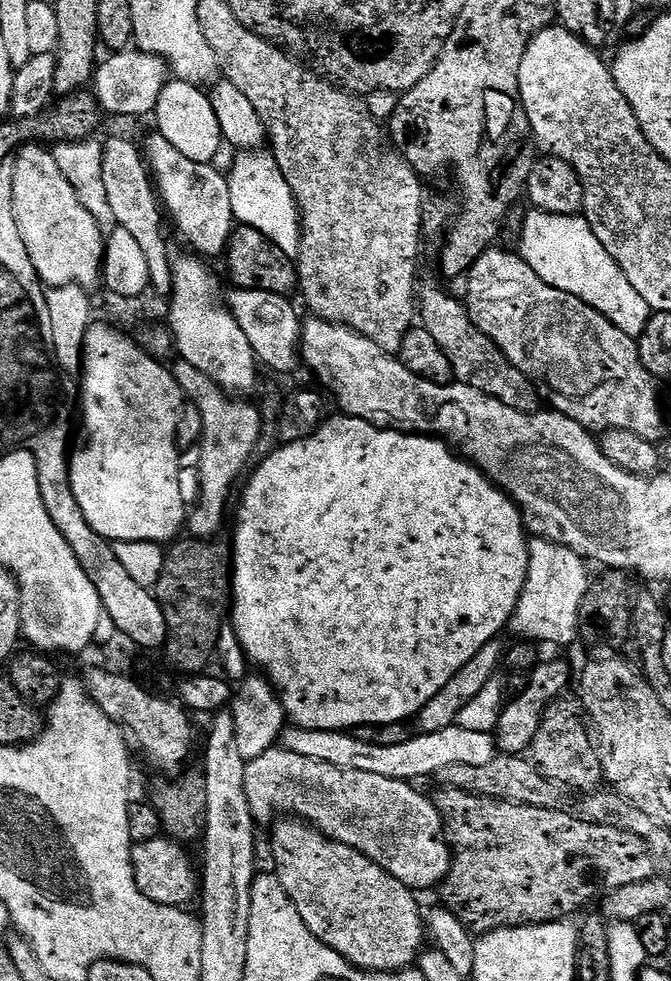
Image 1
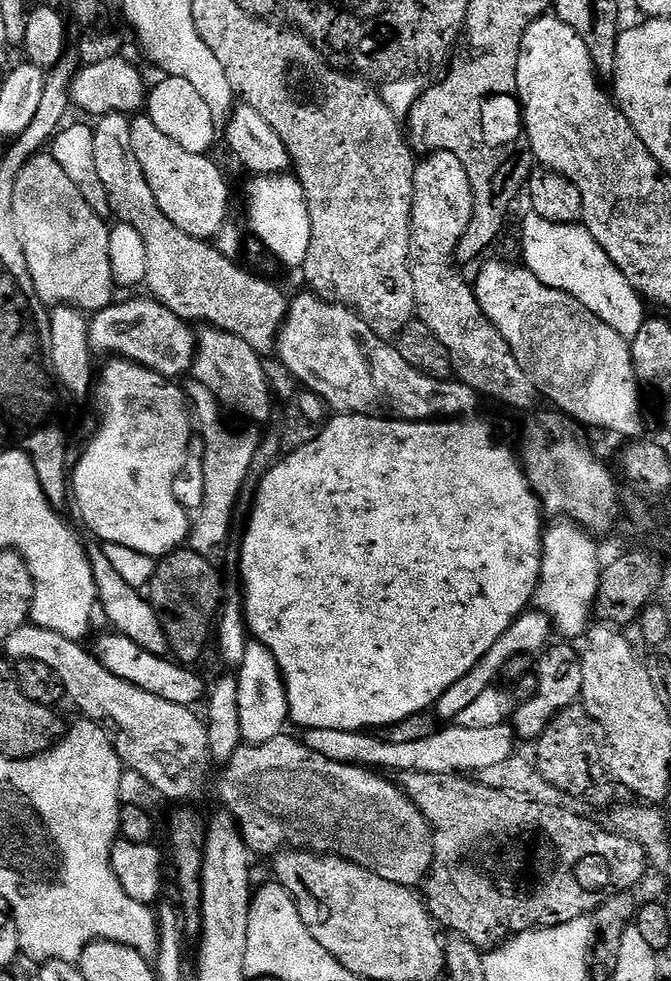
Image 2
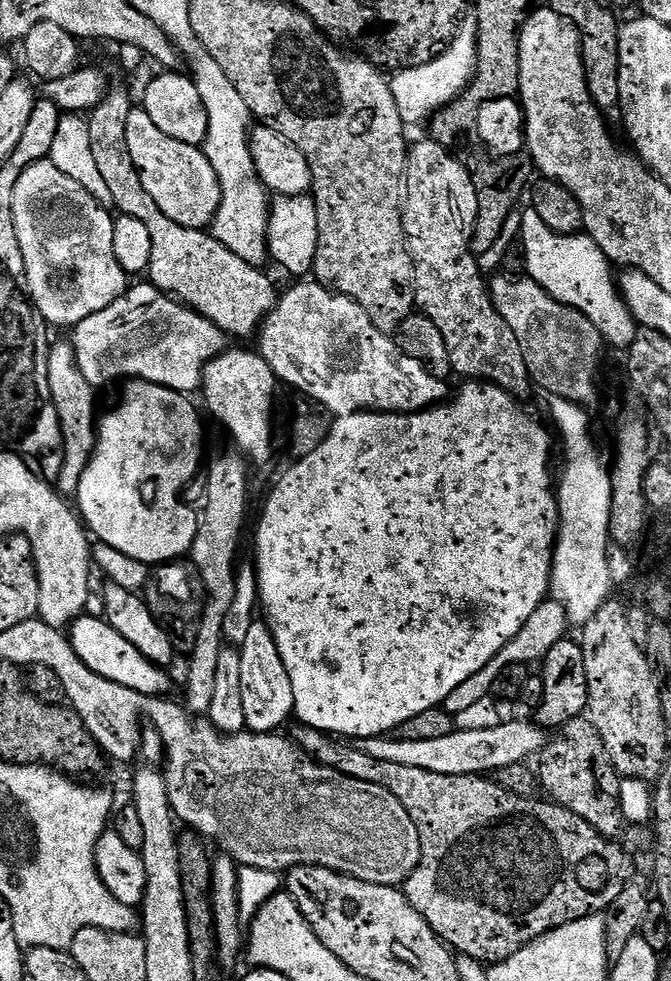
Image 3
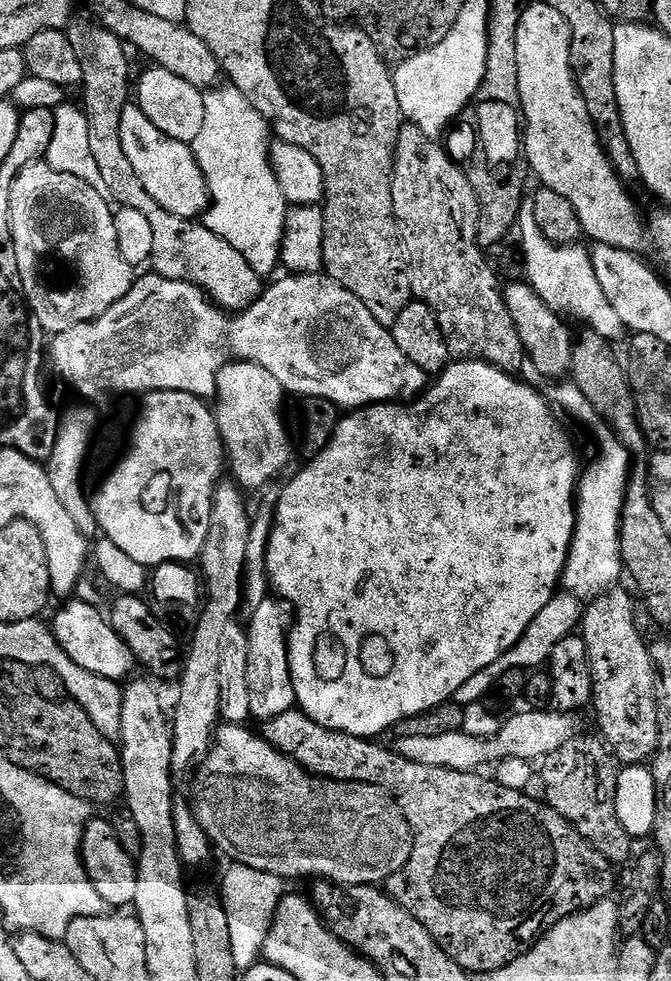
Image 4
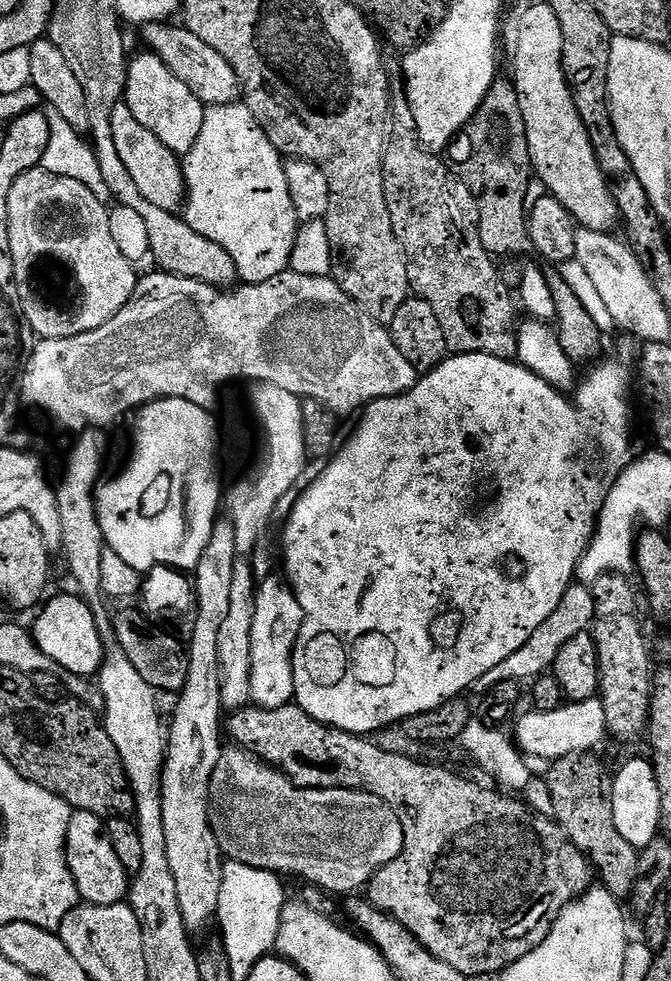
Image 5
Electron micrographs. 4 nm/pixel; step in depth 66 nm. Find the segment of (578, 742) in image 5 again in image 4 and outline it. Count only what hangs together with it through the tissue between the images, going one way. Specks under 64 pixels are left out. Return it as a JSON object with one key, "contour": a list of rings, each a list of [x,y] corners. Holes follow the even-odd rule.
{"contour":[[[523,710],[517,716],[512,716],[508,721],[503,721],[497,734],[490,737],[474,737],[463,730],[454,734],[438,734],[438,738],[410,738],[407,734],[401,735],[401,740],[394,744],[394,751],[402,758],[410,758],[410,762],[422,762],[422,766],[438,766],[459,772],[475,772],[483,769],[483,764],[489,766],[506,759],[524,759],[529,762],[543,761],[544,757],[554,754],[558,746],[564,746],[578,734],[575,715],[555,710]]]}

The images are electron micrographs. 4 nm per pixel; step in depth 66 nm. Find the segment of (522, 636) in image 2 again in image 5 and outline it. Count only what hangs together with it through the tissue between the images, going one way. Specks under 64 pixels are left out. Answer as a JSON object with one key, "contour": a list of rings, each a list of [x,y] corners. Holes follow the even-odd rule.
{"contour":[[[579,582],[573,583],[572,587],[566,590],[562,602],[550,614],[550,618],[546,618],[546,622],[542,622],[542,626],[538,626],[534,634],[530,634],[530,642],[526,642],[522,650],[514,650],[514,654],[510,654],[506,662],[498,662],[494,670],[482,674],[482,678],[474,686],[475,691],[483,694],[488,689],[498,686],[498,682],[531,682],[537,676],[545,675],[558,658],[558,650],[562,650],[562,646],[570,642],[570,638],[578,638],[578,634],[591,629],[595,605],[596,600],[592,596],[591,587]]]}

